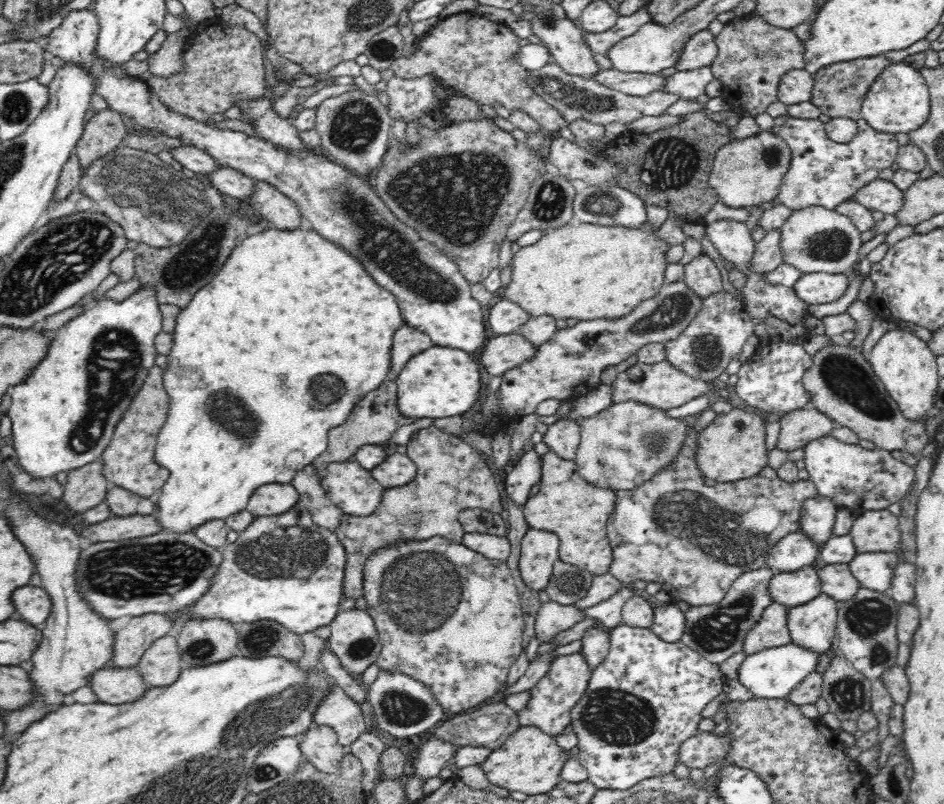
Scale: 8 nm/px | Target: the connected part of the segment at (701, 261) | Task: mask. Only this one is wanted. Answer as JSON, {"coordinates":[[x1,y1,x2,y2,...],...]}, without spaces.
{"coordinates":[[699,255,684,267,684,283,698,295,705,299,707,296,720,292,722,288,722,274,716,263,709,255]]}

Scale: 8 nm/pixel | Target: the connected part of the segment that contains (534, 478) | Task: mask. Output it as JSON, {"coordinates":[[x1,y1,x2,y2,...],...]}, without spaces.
{"coordinates":[[534,449,521,456,518,464,505,477,500,477,504,502,512,501,522,508,532,486,541,479,542,461]]}

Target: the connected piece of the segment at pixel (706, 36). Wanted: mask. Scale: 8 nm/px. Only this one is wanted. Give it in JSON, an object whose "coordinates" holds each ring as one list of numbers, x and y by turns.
{"coordinates":[[706,28,688,39,674,67,677,72,711,67,717,54,715,37]]}

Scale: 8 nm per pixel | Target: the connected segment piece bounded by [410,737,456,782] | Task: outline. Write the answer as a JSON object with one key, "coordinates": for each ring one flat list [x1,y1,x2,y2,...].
{"coordinates":[[427,737,421,746,417,761,410,766,410,771,420,777,422,782,438,777,440,770,450,765,455,751,456,748,450,743]]}

